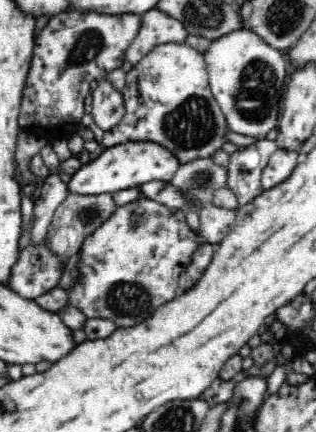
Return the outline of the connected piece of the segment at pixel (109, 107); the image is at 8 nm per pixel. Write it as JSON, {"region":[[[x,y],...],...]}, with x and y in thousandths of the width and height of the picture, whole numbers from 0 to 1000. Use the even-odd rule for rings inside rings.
{"region":[[[332,183],[307,190],[307,201],[282,220],[278,248],[294,278],[329,303],[373,289],[399,262],[389,218]]]}

